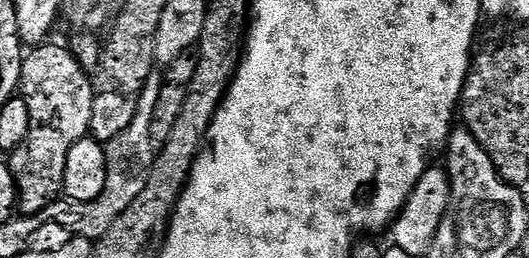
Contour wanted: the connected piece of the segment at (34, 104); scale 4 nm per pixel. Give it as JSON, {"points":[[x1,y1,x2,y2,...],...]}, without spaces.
{"points":[[43,43,31,48,25,54,22,63,22,80,20,86,21,96,30,112,30,120,41,135,48,135,60,142,60,147,70,149,77,141,83,140,90,133,92,123,92,107,96,94,96,87,90,82,91,74,83,69,74,53,62,45]]}

